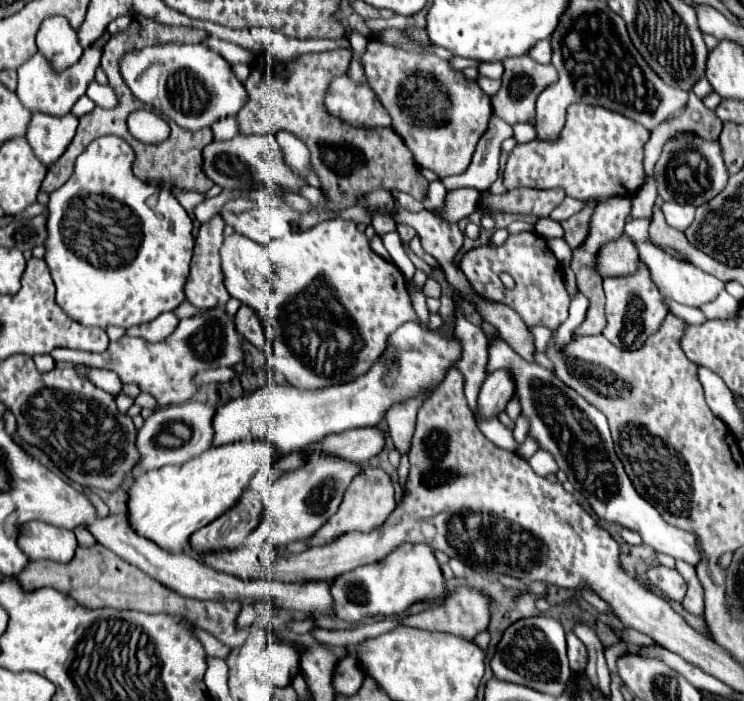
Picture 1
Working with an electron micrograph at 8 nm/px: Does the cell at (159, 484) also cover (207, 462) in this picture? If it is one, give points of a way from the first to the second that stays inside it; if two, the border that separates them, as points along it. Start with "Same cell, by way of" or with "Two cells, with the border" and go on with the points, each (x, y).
Same cell, by way of (190, 491)

